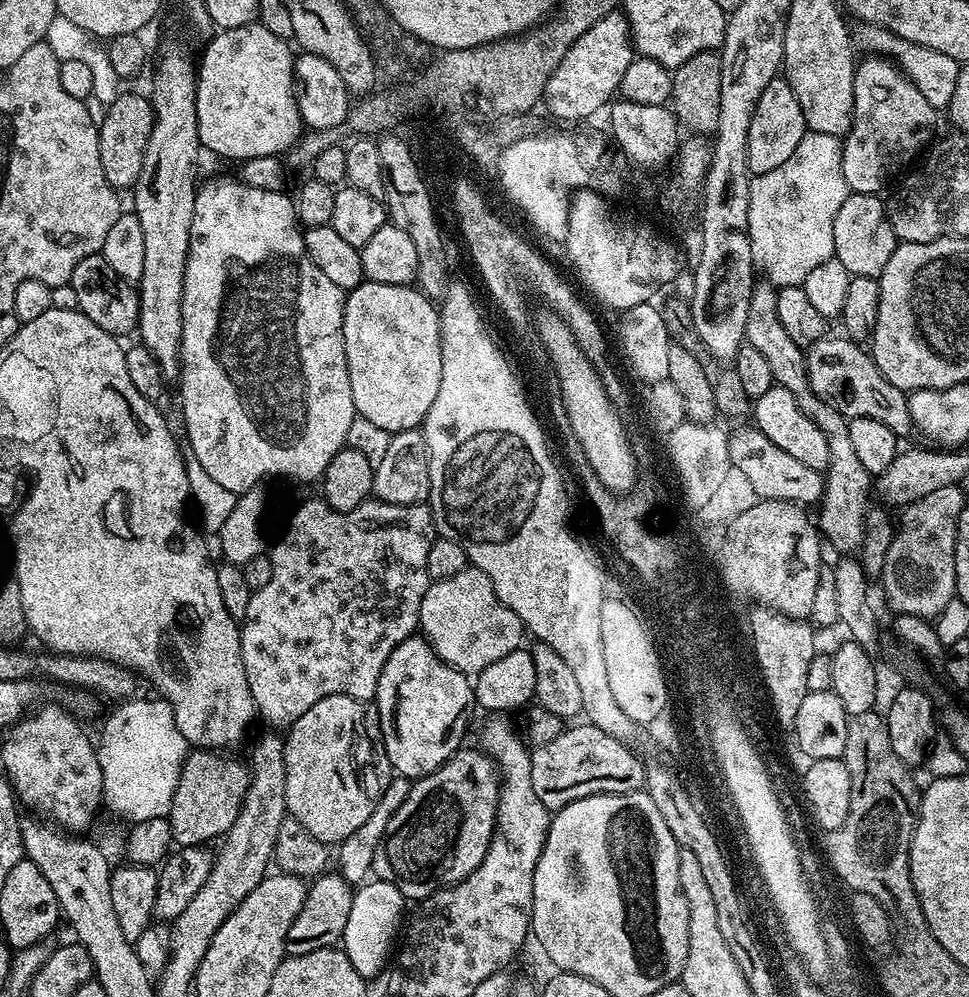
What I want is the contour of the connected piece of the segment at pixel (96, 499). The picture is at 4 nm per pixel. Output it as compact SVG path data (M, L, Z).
M53 306L50 310L46 310L46 314L41 314L40 317L34 318L34 322L26 322L20 324L19 327L24 331L24 334L32 334L30 340L60 340L60 352L64 354L64 364L66 364L66 382L76 380L76 386L80 388L80 418L78 420L64 420L56 432L48 438L38 436L36 440L32 440L30 444L26 444L22 448L22 452L15 452L11 459L16 464L21 464L24 468L29 468L32 471L32 489L28 492L28 497L19 501L18 507L11 513L12 516L12 564L16 567L14 578L18 582L18 590L22 593L22 610L26 613L26 622L28 623L29 633L34 637L37 636L42 643L45 644L45 649L52 652L61 652L62 654L70 654L71 656L103 656L105 660L112 660L116 664L121 664L124 668L131 668L135 670L141 677L144 676L157 688L155 690L165 700L166 703L173 708L173 717L177 722L177 728L182 732L188 740L189 745L196 750L232 750L232 747L243 738L248 732L248 727L252 724L252 719L255 721L258 716L258 709L254 698L250 694L250 686L246 682L246 670L242 666L242 646L240 645L240 624L228 613L226 605L222 603L222 590L218 590L218 574L216 573L217 565L212 564L212 560L208 557L208 548L204 545L204 540L200 537L201 529L195 523L188 524L188 520L184 517L184 507L189 507L190 504L190 482L186 474L186 466L184 465L184 454L181 445L176 445L176 440L172 437L172 432L168 429L168 424L164 421L162 413L156 409L157 405L151 400L142 398L142 394L138 394L138 390L134 390L134 382L130 382L130 374L126 374L126 358L124 357L126 348L117 337L110 335L106 330L102 330L102 326L98 326L94 322L90 322L90 318L86 318L86 314L77 310L75 307L60 308L60 306Z

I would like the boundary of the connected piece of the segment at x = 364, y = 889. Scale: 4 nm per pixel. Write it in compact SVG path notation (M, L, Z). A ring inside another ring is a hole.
M377 878L365 881L359 885L352 896L350 915L346 922L346 930L342 937L342 947L350 962L353 963L358 974L367 980L374 979L386 966L391 954L393 957L404 922L404 904L406 897L398 890L395 881L385 878L385 880L376 880Z

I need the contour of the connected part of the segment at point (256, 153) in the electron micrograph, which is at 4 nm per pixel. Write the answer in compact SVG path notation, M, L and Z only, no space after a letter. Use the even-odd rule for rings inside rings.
M258 22L241 28L226 28L215 34L217 36L209 42L204 57L198 60L196 113L201 145L214 155L235 162L287 153L306 128L296 105L294 52L288 49L289 41L278 38L278 34L270 34L270 30Z

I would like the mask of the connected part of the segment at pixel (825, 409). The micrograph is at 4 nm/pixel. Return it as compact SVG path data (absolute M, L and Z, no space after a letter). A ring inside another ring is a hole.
M767 282L757 283L753 287L744 339L768 359L776 384L790 390L800 409L816 423L822 434L826 434L826 444L830 446L830 462L824 472L824 499L818 508L818 527L827 543L829 540L838 551L844 552L840 554L856 554L863 546L866 518L870 509L868 499L873 499L874 496L874 477L868 473L866 466L862 466L856 455L846 417L823 398L813 394L808 381L805 349L799 348L790 338L790 334L786 334L782 322L778 322L776 294L777 289Z

